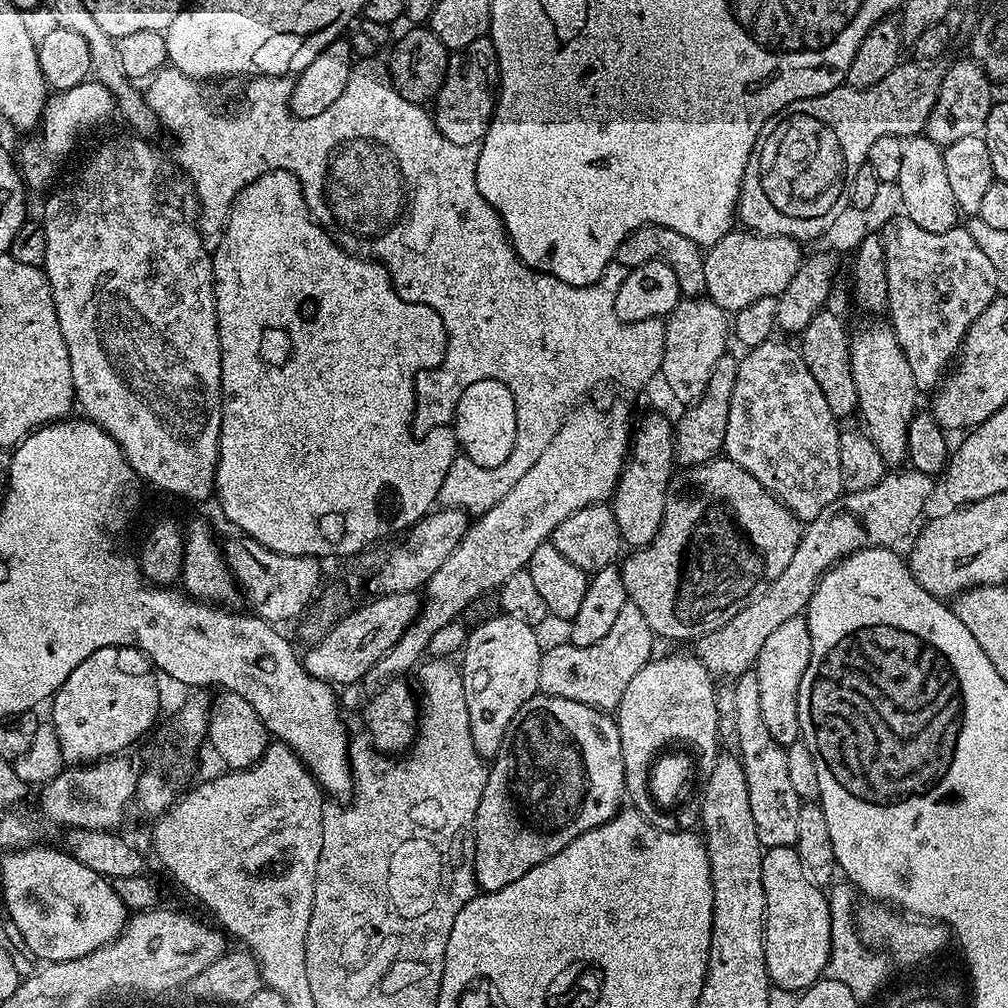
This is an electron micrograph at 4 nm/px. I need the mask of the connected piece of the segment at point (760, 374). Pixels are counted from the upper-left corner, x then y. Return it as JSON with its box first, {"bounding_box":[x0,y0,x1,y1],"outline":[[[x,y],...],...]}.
{"bounding_box":[722,339,842,522],"outline":[[[770,339],[739,357],[722,452],[742,470],[754,474],[801,522],[807,522],[818,518],[842,495],[838,462],[842,428],[826,406],[822,386],[806,370],[799,347],[776,343]]]}

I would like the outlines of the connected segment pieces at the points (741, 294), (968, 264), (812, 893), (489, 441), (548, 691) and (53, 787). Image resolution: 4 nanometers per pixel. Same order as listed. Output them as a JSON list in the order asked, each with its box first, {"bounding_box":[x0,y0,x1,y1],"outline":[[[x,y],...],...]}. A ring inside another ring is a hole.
[{"bounding_box":[704,230,801,314],"outline":[[[733,230],[704,252],[704,291],[723,312],[735,314],[763,296],[778,297],[798,270],[801,245],[785,236],[759,236],[757,232]]]},{"bounding_box":[879,214,1002,393],"outline":[[[897,214],[885,226],[884,232],[879,233],[879,238],[886,254],[887,319],[898,338],[898,346],[902,346],[902,354],[906,354],[906,362],[914,374],[917,389],[921,393],[931,393],[953,367],[969,326],[996,299],[1002,281],[990,258],[986,258],[978,242],[970,238],[967,227],[957,226],[942,234],[930,234],[930,230],[922,230],[922,226],[910,222],[908,216]]]},{"bounding_box":[762,847,830,993],"outline":[[[795,847],[769,848],[762,858],[762,890],[766,894],[764,911],[764,957],[768,979],[775,987],[801,993],[828,971],[830,958],[830,906],[828,897],[818,885],[805,877]]]},{"bounding_box":[419,380,516,472],"outline":[[[479,380],[466,386],[450,427],[435,428],[419,437],[423,448],[441,448],[440,452],[444,455],[438,464],[441,472],[450,470],[450,466],[456,461],[456,440],[460,443],[459,451],[483,468],[497,468],[502,466],[502,462],[506,462],[506,458],[510,458],[510,450],[514,450],[516,441],[516,415],[514,398],[501,380]],[[452,430],[456,431],[456,436]]]},{"bounding_box":[538,602,654,710],"outline":[[[630,602],[624,604],[606,638],[594,642],[594,646],[574,646],[563,642],[543,649],[538,670],[540,692],[545,696],[570,698],[591,708],[614,710],[619,706],[622,694],[626,694],[630,678],[634,678],[634,674],[653,659],[652,640],[654,633],[642,610]]]},{"bounding_box":[40,754,138,832],"outline":[[[120,754],[108,757],[106,760],[97,760],[94,764],[86,764],[83,766],[68,766],[65,767],[63,772],[58,774],[58,778],[54,778],[48,784],[43,785],[42,791],[44,792],[40,796],[40,808],[44,811],[44,816],[52,824],[65,824],[65,829],[71,830],[73,828],[85,828],[86,830],[94,830],[98,832],[106,832],[109,830],[119,829],[119,824],[123,822],[124,815],[128,812],[128,803],[133,803],[136,795],[136,777],[138,775],[138,768],[135,768],[130,761],[127,760],[127,755]]]}]

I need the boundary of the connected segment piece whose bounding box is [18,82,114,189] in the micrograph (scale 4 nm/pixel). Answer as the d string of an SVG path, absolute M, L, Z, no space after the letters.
M85 82L65 92L56 92L44 108L44 119L38 125L40 137L28 140L18 152L18 167L25 185L29 189L44 188L52 180L56 167L63 162L64 156L72 152L79 132L88 132L95 124L100 124L108 115L113 115L114 101L106 86L95 82Z

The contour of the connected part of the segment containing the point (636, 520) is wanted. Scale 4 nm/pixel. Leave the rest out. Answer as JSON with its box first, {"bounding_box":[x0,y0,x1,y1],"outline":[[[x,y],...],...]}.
{"bounding_box":[610,412,674,549],"outline":[[[652,412],[649,416],[642,417],[640,424],[638,420],[635,425],[628,458],[624,461],[624,468],[610,497],[614,522],[618,522],[621,541],[629,549],[645,548],[658,534],[670,481],[673,479],[672,468],[674,469],[673,421]]]}

